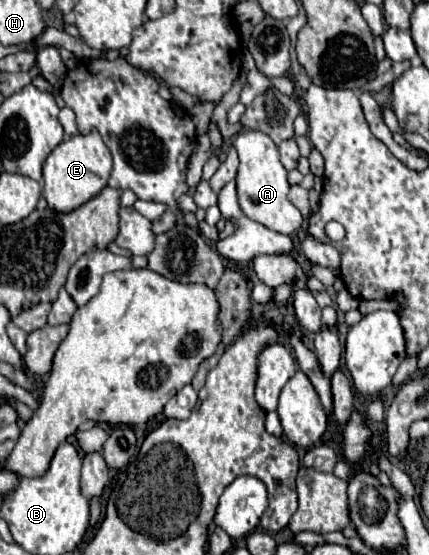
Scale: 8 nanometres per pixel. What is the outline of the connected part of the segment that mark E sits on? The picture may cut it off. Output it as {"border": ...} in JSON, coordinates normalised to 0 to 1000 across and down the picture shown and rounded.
{"border":[[[214,234],[210,241],[163,245],[135,259],[103,292],[103,342],[98,353],[112,364],[112,375],[159,386],[205,360],[214,360],[247,335],[261,306],[261,277],[238,256],[238,245]]]}

